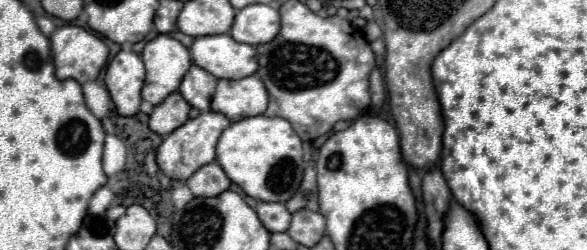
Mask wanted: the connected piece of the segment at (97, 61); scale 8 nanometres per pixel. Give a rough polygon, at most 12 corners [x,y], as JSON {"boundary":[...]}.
{"boundary":[[80,26],[50,36],[56,78],[96,80],[108,46]]}

